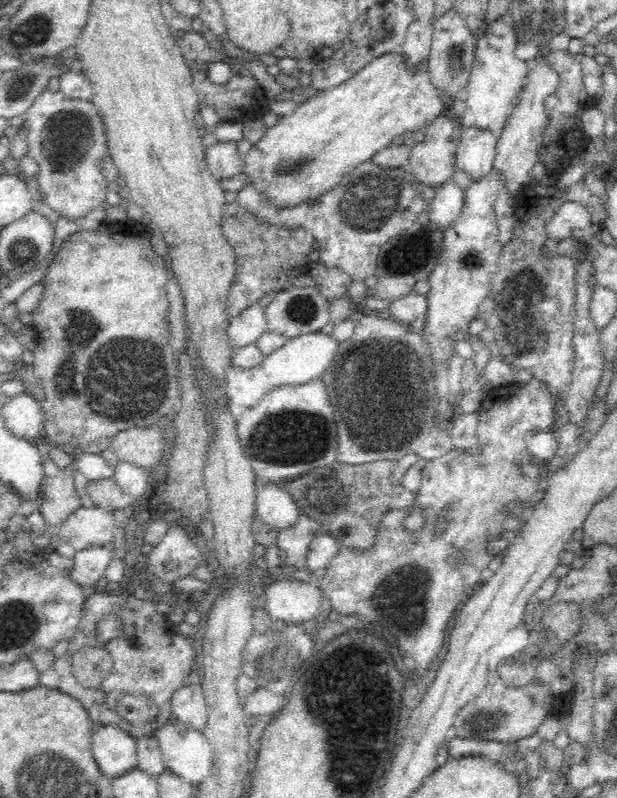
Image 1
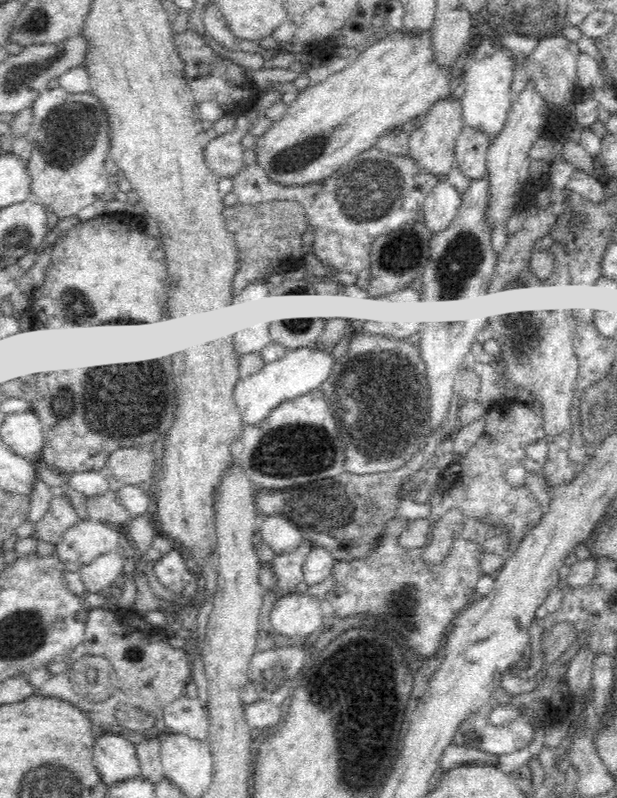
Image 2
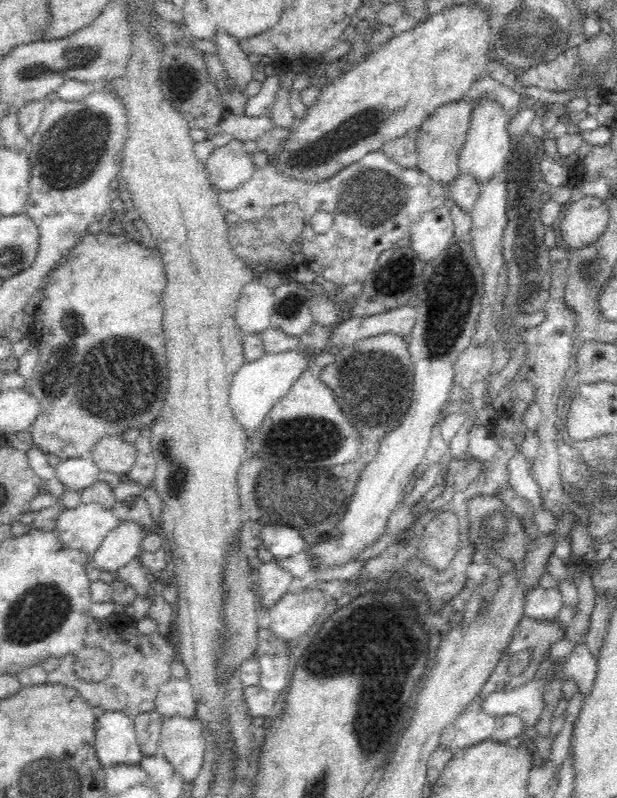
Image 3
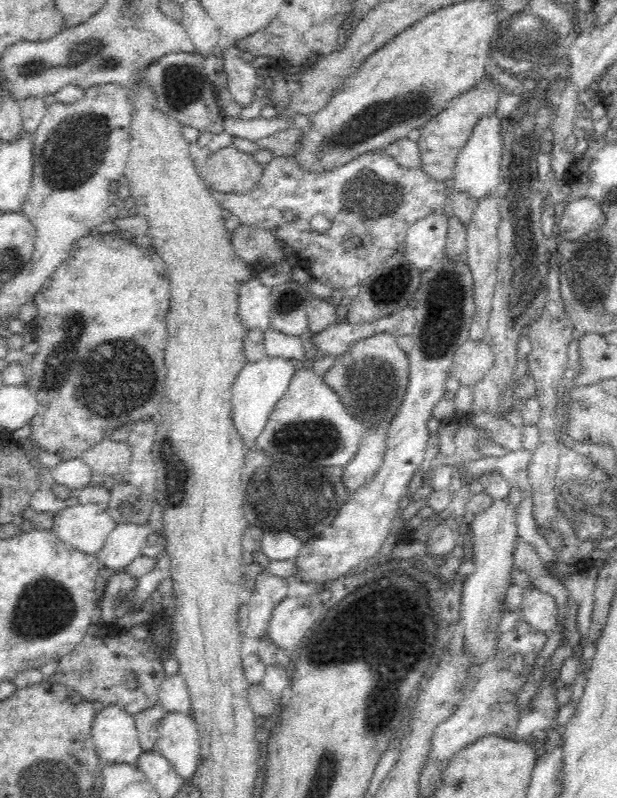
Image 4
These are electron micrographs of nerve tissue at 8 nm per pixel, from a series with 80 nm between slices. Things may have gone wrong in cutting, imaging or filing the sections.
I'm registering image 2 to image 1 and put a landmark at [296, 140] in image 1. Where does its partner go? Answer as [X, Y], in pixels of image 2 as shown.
[295, 132]

